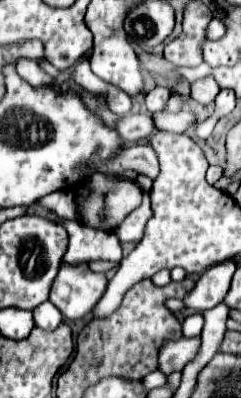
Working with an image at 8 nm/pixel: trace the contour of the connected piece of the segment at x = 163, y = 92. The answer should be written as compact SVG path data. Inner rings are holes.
M156 87L156 89L152 89L152 91L146 95L146 107L148 107L148 111L160 111L160 109L166 105L168 95L170 95L170 91L168 91L166 87Z

